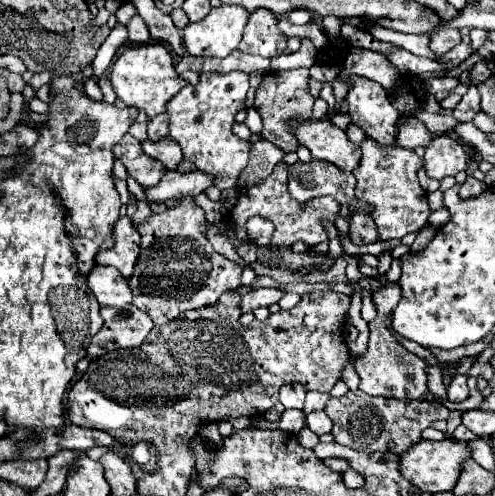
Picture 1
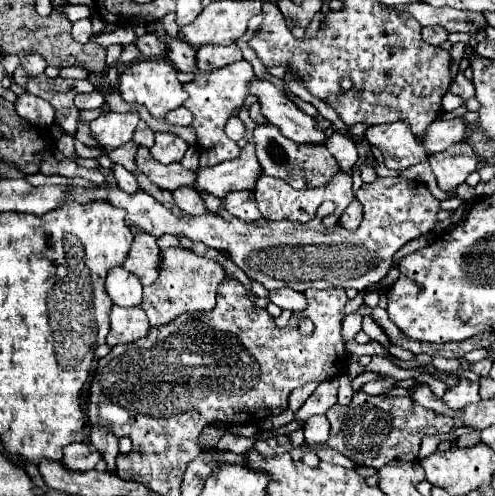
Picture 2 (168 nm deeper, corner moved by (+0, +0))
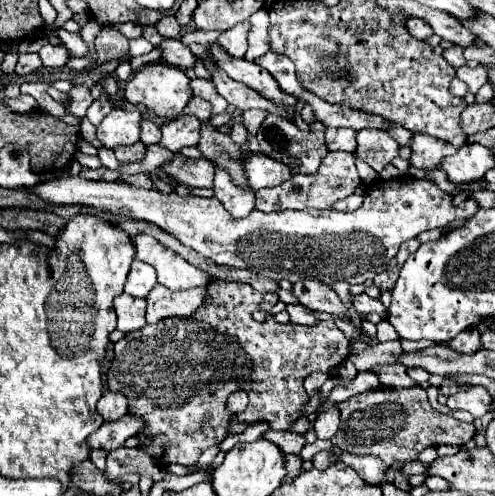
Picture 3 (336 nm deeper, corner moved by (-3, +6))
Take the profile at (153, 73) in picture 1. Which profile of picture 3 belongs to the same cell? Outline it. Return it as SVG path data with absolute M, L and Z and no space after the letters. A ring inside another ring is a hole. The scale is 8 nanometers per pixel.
M152 62L152 64L138 68L132 74L130 82L124 88L124 98L128 102L148 106L150 110L154 110L154 114L158 114L162 118L176 118L176 116L182 114L182 108L192 98L192 88L190 88L188 82L190 80L184 74L184 70L180 70L176 66L168 66L166 62Z

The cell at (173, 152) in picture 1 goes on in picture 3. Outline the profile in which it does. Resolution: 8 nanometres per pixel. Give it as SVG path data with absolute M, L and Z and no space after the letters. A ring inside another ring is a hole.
M180 116L174 122L164 124L162 128L162 140L158 142L162 148L178 154L186 146L194 146L198 142L200 134L200 120L192 116Z

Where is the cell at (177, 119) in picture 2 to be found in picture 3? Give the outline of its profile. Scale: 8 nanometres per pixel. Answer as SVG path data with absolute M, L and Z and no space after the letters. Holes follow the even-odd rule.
M192 98L188 102L188 106L182 110L182 114L190 114L190 116L196 116L200 122L208 122L210 120L210 106L202 98Z

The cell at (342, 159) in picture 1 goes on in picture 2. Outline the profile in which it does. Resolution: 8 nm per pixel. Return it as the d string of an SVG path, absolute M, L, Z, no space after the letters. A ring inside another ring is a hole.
M253 76L253 82L249 84L251 84L249 94L257 98L257 104L261 106L263 116L267 118L267 122L275 124L283 132L283 136L295 140L297 144L325 142L327 138L325 132L315 128L317 120L301 112L283 90L279 90L269 80L257 78L257 76Z

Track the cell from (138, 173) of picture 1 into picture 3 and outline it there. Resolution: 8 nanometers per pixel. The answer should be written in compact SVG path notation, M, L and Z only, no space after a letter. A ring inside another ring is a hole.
M176 154L170 162L160 166L162 172L166 172L174 182L196 186L196 188L212 188L212 162L206 158L190 160L180 154Z

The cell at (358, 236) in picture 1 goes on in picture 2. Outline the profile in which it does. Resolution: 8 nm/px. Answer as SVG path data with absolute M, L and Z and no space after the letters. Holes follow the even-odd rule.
M353 200L345 210L343 210L343 214L341 214L341 224L347 228L347 230L355 230L359 224L361 224L361 220L363 220L363 206L361 206L361 202L359 200Z

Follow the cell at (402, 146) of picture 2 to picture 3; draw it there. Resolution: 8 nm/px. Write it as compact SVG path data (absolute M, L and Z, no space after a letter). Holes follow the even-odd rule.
M414 132L410 150L412 150L410 166L428 168L428 170L440 168L440 160L456 152L456 148L448 146L448 142L440 142L438 138L428 138L428 134L420 134L420 132Z

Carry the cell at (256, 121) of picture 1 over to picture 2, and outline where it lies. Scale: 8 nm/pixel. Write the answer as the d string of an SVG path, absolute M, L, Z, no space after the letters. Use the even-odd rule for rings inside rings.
M248 143L237 160L221 162L215 168L199 168L195 190L203 190L223 198L233 190L253 190L257 180L263 176L257 164L254 143Z

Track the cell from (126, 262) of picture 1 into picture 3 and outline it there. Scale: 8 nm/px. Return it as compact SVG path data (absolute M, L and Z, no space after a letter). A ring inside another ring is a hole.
M136 234L134 246L136 246L136 260L154 266L158 274L158 284L166 286L168 290L206 286L210 282L210 276L206 272L188 264L182 256L174 254L172 250L164 248L150 234Z

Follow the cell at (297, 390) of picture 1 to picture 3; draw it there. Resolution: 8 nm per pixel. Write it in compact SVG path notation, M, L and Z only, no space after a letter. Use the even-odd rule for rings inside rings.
M314 372L314 374L310 374L308 378L304 378L306 394L308 394L308 396L314 396L326 380L328 380L328 374L324 374L324 372Z

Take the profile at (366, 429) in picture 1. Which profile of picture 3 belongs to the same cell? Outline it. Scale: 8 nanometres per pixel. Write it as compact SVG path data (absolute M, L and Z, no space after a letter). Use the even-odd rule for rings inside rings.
M386 388L386 394L384 394L384 390L374 390L374 392L366 392L366 394L354 396L350 400L344 400L344 402L338 404L338 410L340 410L340 428L334 434L332 444L338 446L338 448L342 448L344 452L350 452L350 454L356 454L356 456L376 456L386 466L392 466L394 462L412 462L412 460L418 458L418 454L426 446L464 444L464 442L468 442L476 434L472 423L454 420L454 418L444 416L438 410L434 410L428 404L424 388L420 390L420 402L418 402L418 406L414 404L414 392L410 396L406 390L388 390Z

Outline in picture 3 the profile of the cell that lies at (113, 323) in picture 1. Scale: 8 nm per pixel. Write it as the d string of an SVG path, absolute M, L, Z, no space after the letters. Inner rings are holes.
M120 294L114 298L114 308L118 316L118 330L120 332L134 332L146 326L144 310L146 310L146 300L144 298L132 298L128 294Z

